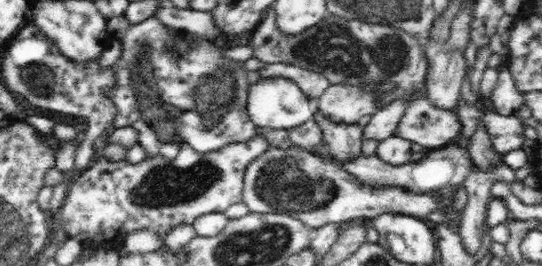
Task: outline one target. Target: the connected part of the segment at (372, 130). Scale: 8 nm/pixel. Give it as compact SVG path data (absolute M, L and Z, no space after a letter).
M396 99L388 103L386 107L377 109L376 113L372 114L369 123L363 127L363 138L380 143L394 136L406 107L408 107L408 102Z

